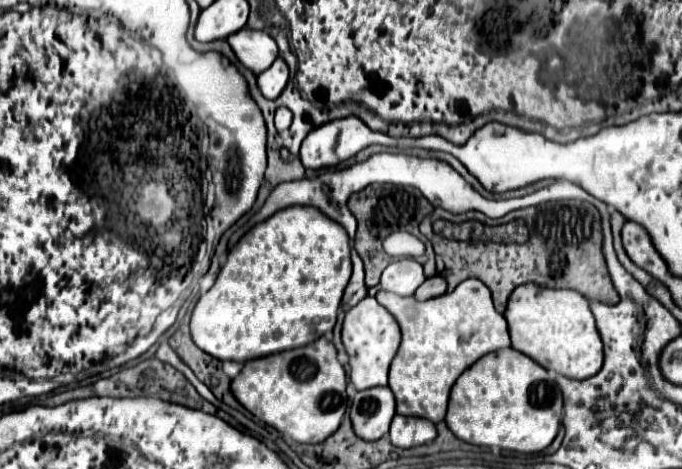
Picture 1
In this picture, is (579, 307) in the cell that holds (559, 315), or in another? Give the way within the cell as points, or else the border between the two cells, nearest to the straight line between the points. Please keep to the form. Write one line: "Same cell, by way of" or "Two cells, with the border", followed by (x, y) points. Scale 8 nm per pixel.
Same cell, by way of (568, 310)

